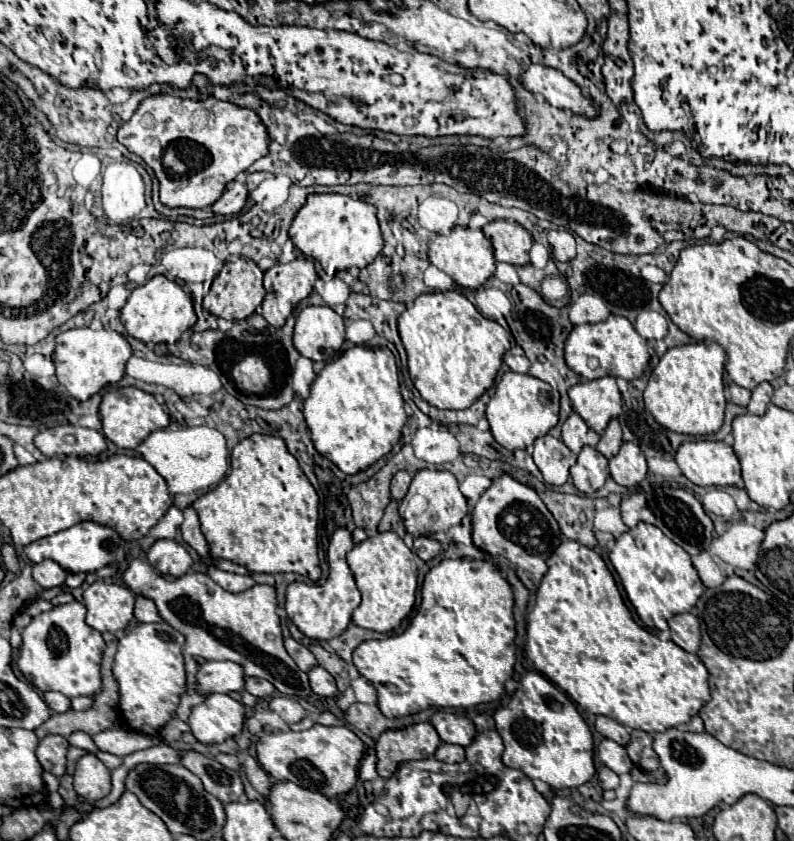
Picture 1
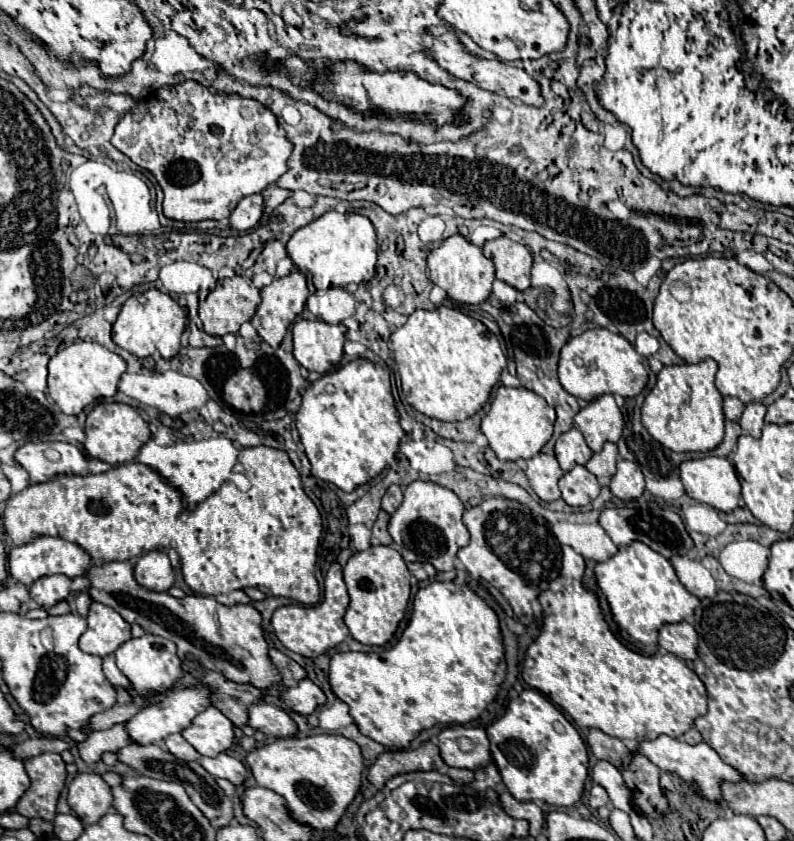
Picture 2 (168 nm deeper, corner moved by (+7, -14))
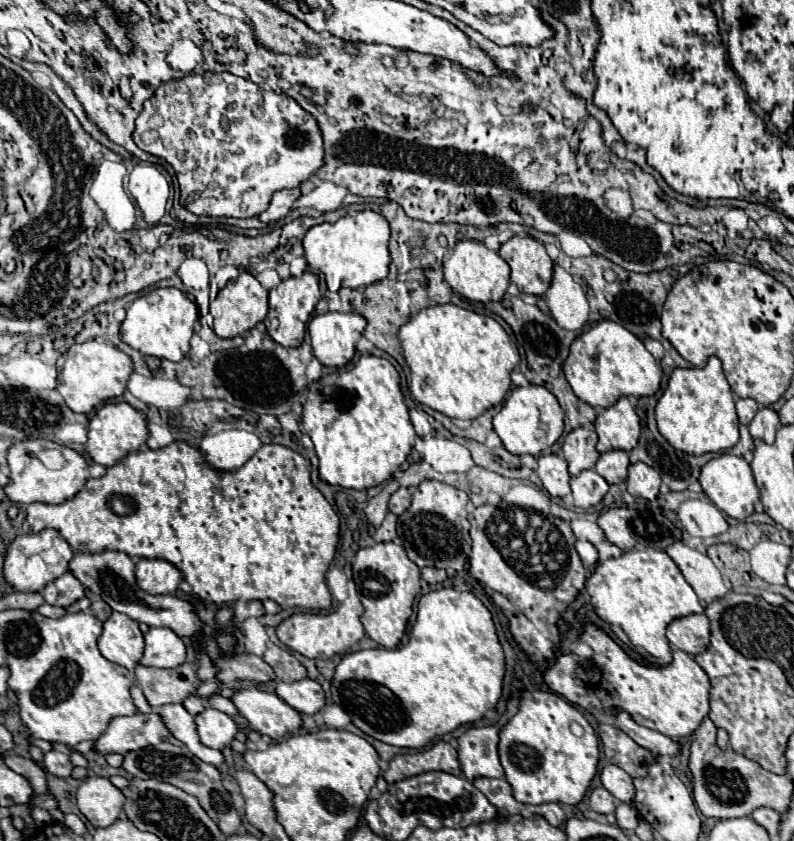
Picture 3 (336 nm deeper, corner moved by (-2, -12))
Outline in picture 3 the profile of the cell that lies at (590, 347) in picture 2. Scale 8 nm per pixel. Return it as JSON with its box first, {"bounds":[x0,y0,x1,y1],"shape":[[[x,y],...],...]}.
{"bounds":[564,320,662,408],"shape":[[[612,320],[596,322],[572,342],[564,374],[574,394],[592,408],[610,408],[620,396],[652,396],[658,392],[662,380],[662,368],[654,356],[630,330]]]}

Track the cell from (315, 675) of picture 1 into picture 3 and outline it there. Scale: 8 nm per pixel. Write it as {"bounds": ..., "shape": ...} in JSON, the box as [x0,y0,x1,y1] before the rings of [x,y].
{"bounds":[276,678,324,714],"shape":[[[302,678],[298,682],[278,682],[276,694],[300,714],[316,714],[324,706],[324,690],[310,678]]]}

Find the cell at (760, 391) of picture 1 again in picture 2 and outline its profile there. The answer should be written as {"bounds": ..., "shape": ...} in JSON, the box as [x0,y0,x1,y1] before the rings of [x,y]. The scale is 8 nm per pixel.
{"bounds":[739,402,765,438],"shape":[[[751,402],[745,406],[745,412],[739,420],[741,428],[745,434],[751,434],[753,438],[759,438],[761,428],[763,428],[763,416],[765,416],[765,406],[761,402]]]}

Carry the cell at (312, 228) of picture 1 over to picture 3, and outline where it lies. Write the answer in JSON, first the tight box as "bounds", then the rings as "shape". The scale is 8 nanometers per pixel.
{"bounds":[304,210,390,292],"shape":[[[364,210],[348,214],[334,224],[318,224],[306,232],[304,238],[304,258],[308,266],[326,276],[330,292],[340,288],[360,288],[378,282],[388,276],[390,254],[388,254],[390,226],[384,216]]]}

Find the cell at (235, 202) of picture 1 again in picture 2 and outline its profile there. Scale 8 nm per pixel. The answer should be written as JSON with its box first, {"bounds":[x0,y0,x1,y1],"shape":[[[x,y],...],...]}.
{"bounds":[229,194,263,230],"shape":[[[251,194],[243,198],[239,206],[235,206],[235,210],[231,210],[229,226],[235,230],[249,230],[257,226],[261,214],[263,214],[263,200],[259,194]]]}

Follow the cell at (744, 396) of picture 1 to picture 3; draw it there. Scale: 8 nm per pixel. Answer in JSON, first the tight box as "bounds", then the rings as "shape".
{"bounds":[736,398,758,426],"shape":[[[740,398],[740,400],[736,402],[736,410],[738,410],[738,418],[740,418],[740,422],[748,426],[748,424],[752,422],[756,410],[758,410],[758,404],[756,404],[754,400],[750,400],[750,398],[746,398],[746,400]]]}

